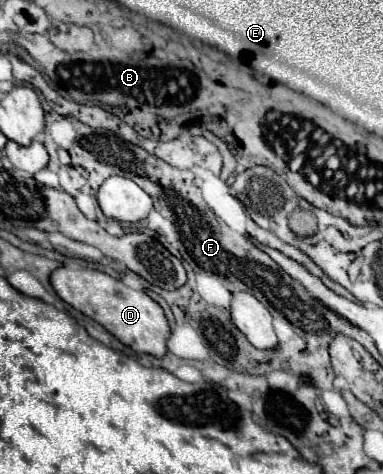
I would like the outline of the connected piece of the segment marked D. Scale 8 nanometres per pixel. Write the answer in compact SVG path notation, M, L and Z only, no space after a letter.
M65 265L57 267L51 273L51 285L63 301L67 301L93 321L101 323L109 333L113 333L121 343L129 345L133 351L149 353L155 357L163 357L167 353L169 323L163 315L163 309L147 293L125 287L119 279L103 271L73 269Z

